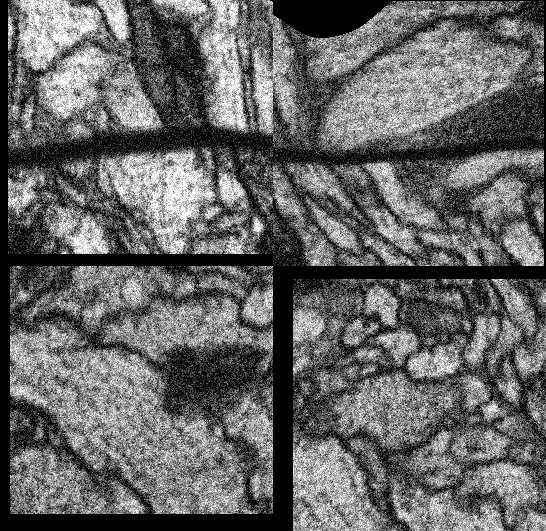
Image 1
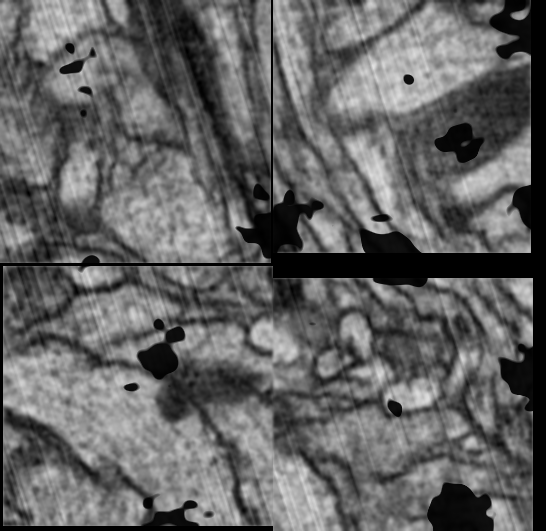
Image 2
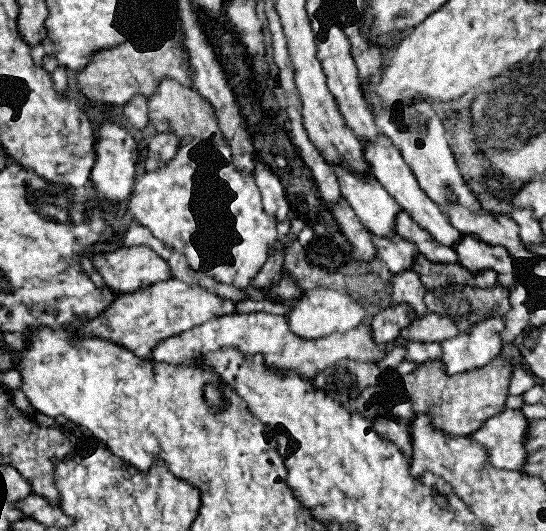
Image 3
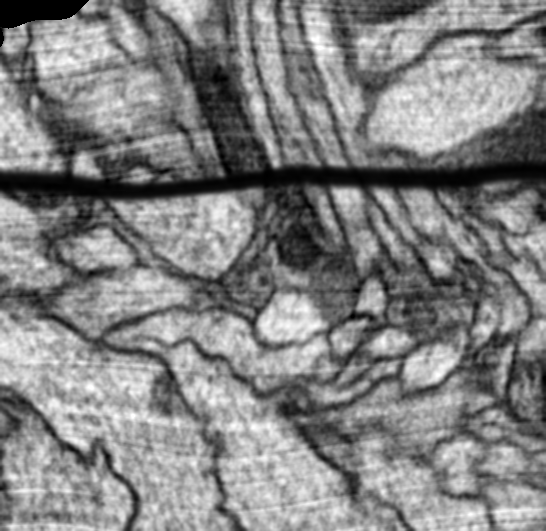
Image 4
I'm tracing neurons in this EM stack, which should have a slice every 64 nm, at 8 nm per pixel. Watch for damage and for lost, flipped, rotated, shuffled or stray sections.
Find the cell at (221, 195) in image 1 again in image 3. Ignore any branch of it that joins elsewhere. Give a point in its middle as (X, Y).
(273, 192)

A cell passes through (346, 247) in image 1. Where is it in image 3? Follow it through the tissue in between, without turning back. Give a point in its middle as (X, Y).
(374, 205)

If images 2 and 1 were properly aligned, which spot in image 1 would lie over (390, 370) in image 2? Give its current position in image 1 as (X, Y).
(414, 336)

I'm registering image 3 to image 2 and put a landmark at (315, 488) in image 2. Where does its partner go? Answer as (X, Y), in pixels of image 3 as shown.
(380, 453)

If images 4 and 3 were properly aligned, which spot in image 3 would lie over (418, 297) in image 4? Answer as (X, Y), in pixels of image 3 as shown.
(453, 284)

